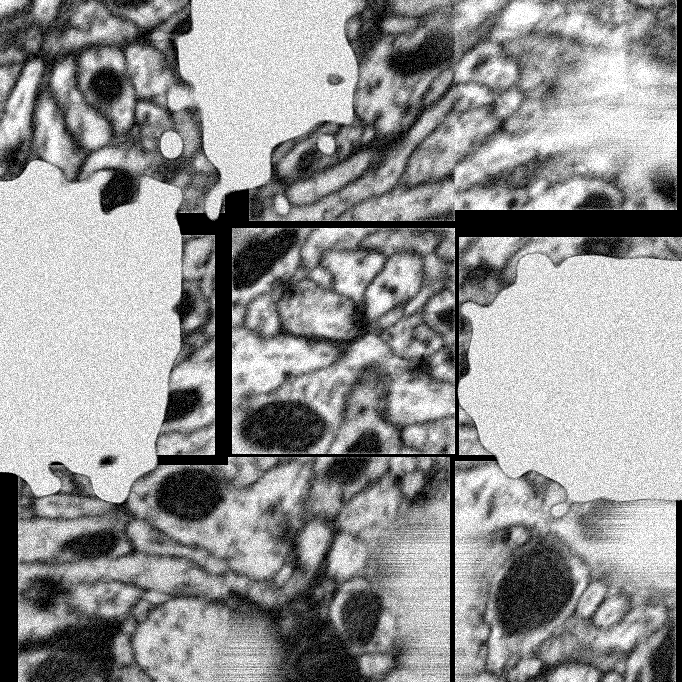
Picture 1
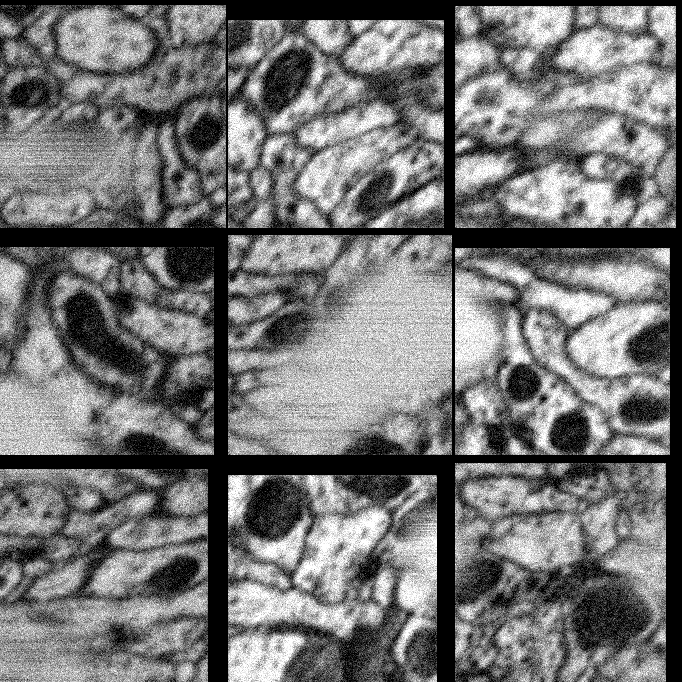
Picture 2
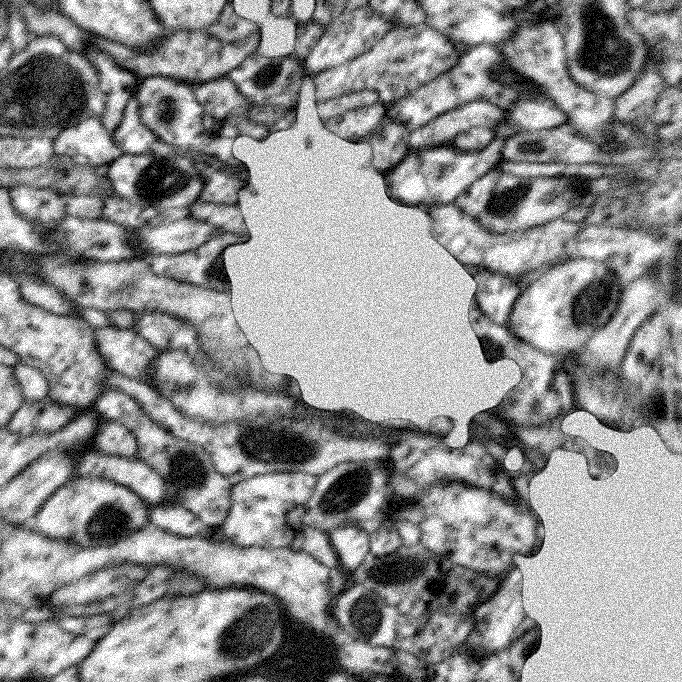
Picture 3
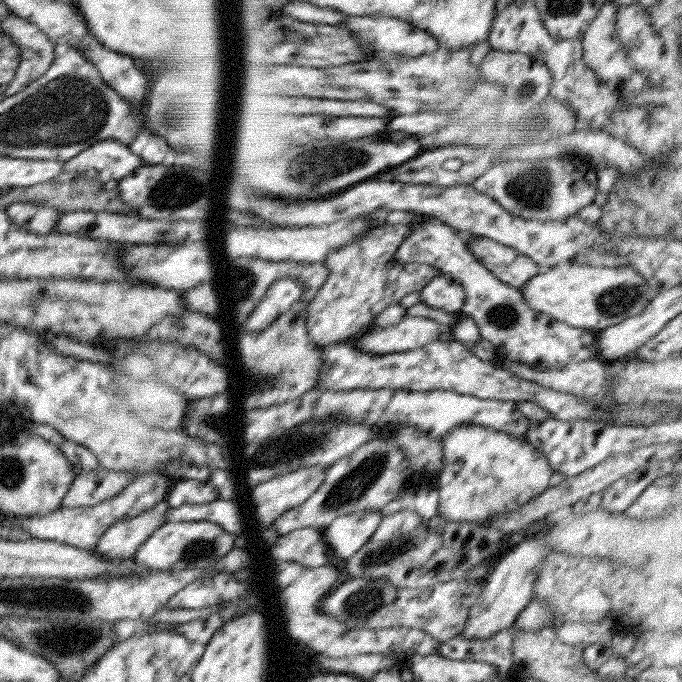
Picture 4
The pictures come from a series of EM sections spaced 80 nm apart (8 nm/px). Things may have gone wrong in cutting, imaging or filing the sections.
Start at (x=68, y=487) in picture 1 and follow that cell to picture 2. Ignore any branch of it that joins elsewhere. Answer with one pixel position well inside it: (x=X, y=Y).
(x=80, y=525)

